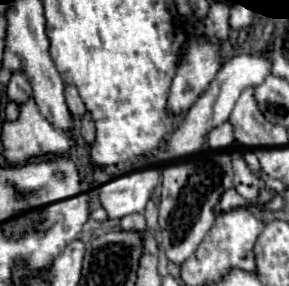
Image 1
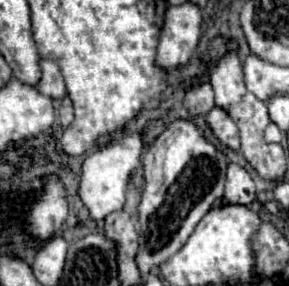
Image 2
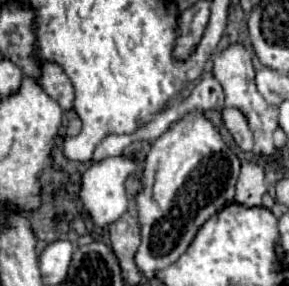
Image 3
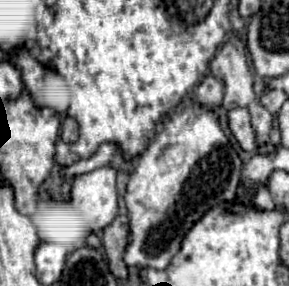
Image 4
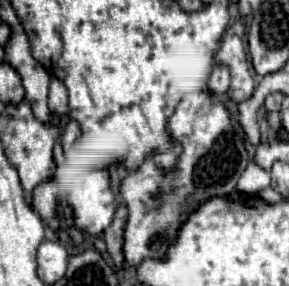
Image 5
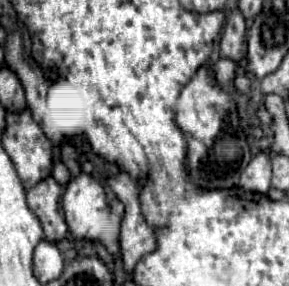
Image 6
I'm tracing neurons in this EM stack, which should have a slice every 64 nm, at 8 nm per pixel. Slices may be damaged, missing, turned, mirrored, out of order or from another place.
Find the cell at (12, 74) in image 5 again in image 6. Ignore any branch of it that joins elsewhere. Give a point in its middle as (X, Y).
(9, 91)

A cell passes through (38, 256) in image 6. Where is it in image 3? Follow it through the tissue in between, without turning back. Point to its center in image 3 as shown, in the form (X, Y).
(54, 261)

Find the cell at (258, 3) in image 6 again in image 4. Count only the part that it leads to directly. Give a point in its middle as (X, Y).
(250, 3)

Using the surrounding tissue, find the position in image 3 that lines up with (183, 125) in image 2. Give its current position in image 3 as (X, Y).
(191, 129)

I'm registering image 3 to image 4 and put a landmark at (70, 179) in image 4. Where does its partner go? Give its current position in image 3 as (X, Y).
(73, 178)

